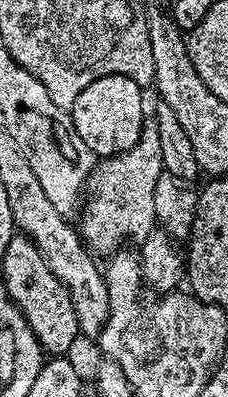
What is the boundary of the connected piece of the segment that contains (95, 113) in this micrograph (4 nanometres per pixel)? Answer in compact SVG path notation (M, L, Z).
M105 76L96 78L92 86L84 86L84 90L76 94L76 102L72 102L68 111L76 126L76 134L80 134L84 146L88 146L95 157L120 156L137 146L144 123L142 92L143 85L132 82L132 78Z

